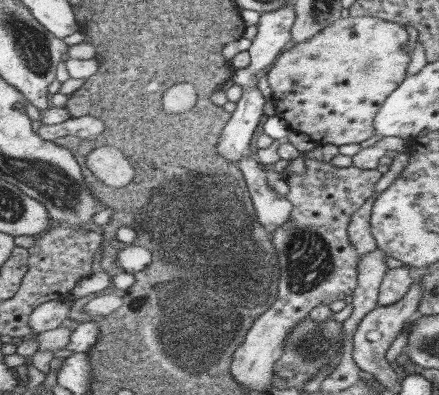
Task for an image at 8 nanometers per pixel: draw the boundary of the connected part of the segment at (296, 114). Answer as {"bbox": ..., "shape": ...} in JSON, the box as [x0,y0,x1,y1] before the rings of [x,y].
{"bbox":[267,16,412,150],"shape":[[[350,16],[348,18],[341,17],[327,28],[324,28],[321,32],[318,32],[315,36],[310,38],[310,40],[306,40],[301,44],[295,44],[293,48],[283,52],[283,54],[275,60],[271,70],[267,73],[267,82],[273,91],[272,100],[275,102],[274,105],[277,110],[278,118],[287,121],[292,133],[307,134],[307,136],[311,137],[313,142],[316,142],[318,145],[327,146],[332,150],[336,149],[338,146],[360,144],[363,140],[369,140],[369,138],[375,136],[375,127],[373,127],[373,124],[377,112],[381,109],[381,105],[385,103],[385,100],[407,77],[408,64],[411,61],[412,55],[404,50],[408,38],[409,34],[405,27],[396,22],[389,22],[388,20],[383,20],[375,16]]]}

